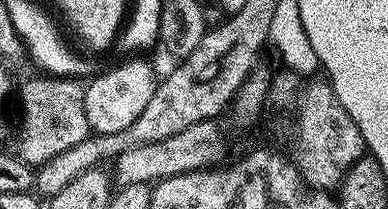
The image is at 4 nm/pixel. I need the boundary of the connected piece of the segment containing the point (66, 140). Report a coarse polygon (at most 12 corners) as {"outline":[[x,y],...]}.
{"outline":[[37,75],[21,89],[20,158],[38,167],[91,133],[85,87]]}

